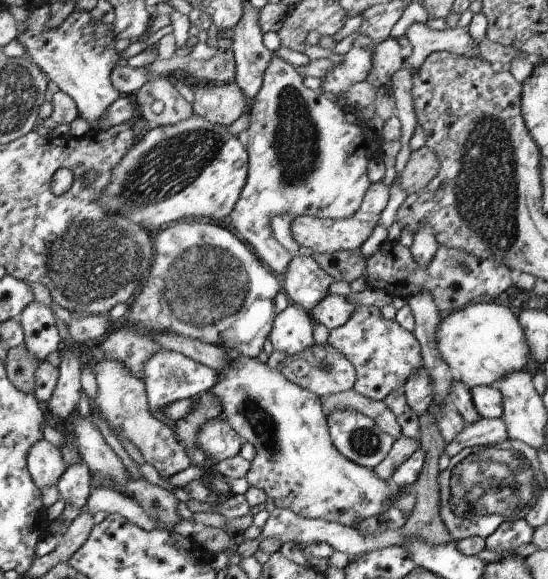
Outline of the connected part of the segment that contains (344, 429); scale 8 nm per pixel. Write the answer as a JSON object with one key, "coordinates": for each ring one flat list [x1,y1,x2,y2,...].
{"coordinates":[[351,408,333,410,329,416,326,416,326,420,331,444,342,456,361,467,372,469,377,466,385,459,394,444,394,439,382,432,371,418]]}

